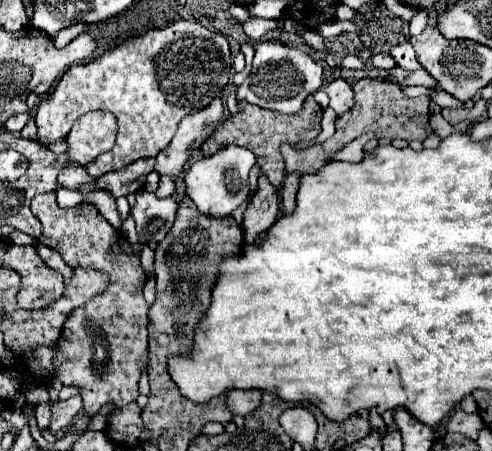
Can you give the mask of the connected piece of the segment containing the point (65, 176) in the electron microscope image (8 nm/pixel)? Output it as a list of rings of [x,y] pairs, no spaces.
[[[75,164],[71,165],[71,171],[63,169],[58,175],[58,182],[65,188],[73,191],[78,191],[82,185],[93,181],[95,181],[95,179],[88,175],[85,167]]]

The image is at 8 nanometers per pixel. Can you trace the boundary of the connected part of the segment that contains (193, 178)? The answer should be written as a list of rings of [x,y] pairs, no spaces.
[[[237,145],[221,147],[215,155],[203,157],[187,169],[187,175],[185,175],[187,195],[195,201],[197,209],[205,215],[213,215],[213,217],[231,215],[247,199],[247,193],[249,193],[247,177],[253,165],[255,165],[255,155],[251,151]]]

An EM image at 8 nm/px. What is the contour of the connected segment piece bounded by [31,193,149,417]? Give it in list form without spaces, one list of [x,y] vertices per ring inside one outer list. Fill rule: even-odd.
[[[45,193],[37,195],[31,203],[31,211],[35,211],[35,217],[43,225],[43,235],[39,237],[39,243],[59,251],[69,267],[91,267],[109,273],[109,285],[101,295],[95,295],[89,299],[83,307],[77,307],[71,311],[69,319],[65,321],[65,327],[61,331],[61,337],[55,343],[55,349],[59,355],[55,357],[55,375],[61,383],[79,383],[81,395],[83,395],[83,405],[85,413],[95,417],[103,405],[113,405],[115,409],[125,407],[133,403],[139,397],[137,383],[141,379],[141,373],[147,365],[147,303],[143,299],[143,285],[147,281],[147,275],[139,263],[141,251],[135,251],[127,237],[113,229],[107,219],[97,211],[95,205],[91,203],[79,203],[77,207],[71,209],[61,209],[57,205],[57,195],[55,193]]]

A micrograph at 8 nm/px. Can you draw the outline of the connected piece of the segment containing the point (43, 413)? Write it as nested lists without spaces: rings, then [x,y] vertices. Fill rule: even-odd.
[[[39,403],[35,407],[35,417],[37,417],[37,423],[41,429],[45,429],[49,425],[49,419],[51,419],[51,409],[49,409],[49,403]]]

